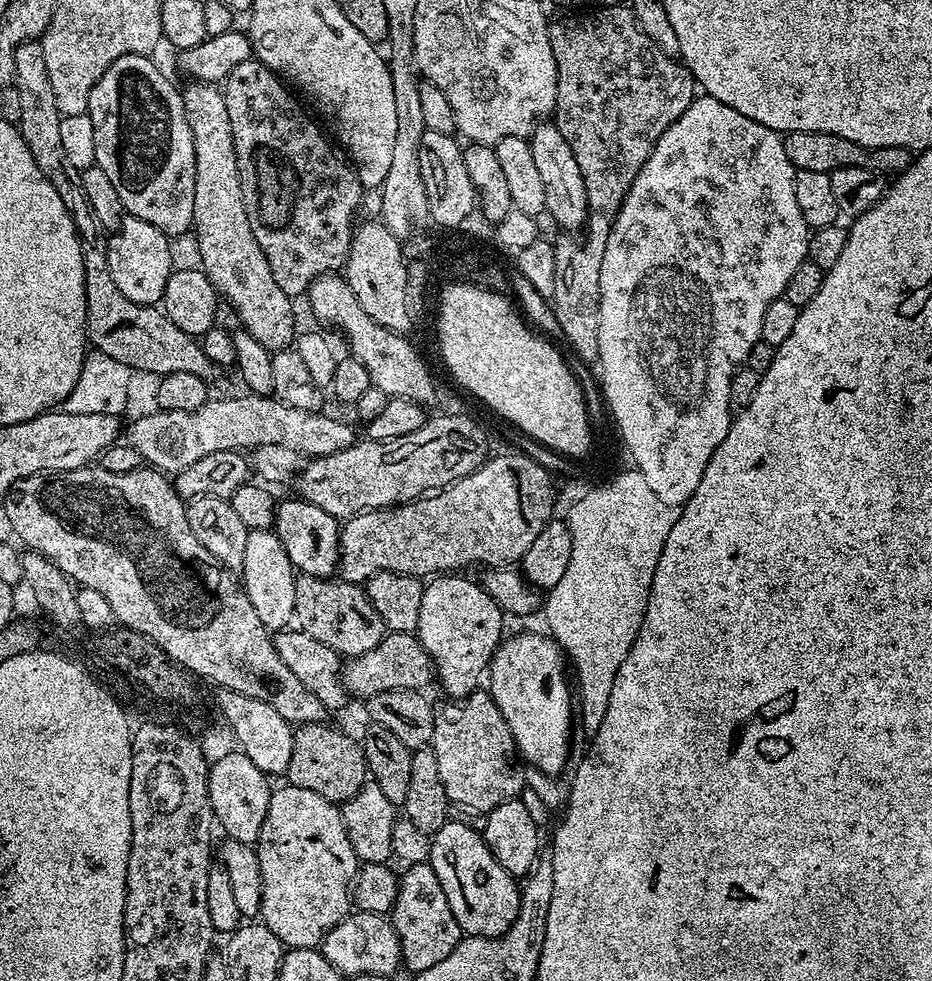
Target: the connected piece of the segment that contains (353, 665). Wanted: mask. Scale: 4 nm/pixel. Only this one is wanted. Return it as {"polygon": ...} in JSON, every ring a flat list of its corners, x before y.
{"polygon":[[385,631,382,642,378,642,378,646,374,646,374,650,366,650,366,654,351,657,342,668,342,683,345,693,349,697,361,696,361,698,367,698,374,694,382,694,386,690,406,690,407,688,424,690,427,689,428,683,433,683,433,680,432,660,426,654,426,650,421,646,419,640,410,632]]}

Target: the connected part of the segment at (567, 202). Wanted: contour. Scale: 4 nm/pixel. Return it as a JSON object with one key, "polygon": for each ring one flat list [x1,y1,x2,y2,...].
{"polygon":[[541,122,532,129,531,136,527,137,530,154,534,158,536,169,539,171,542,186,546,186,546,206,544,212,552,215,552,220,564,234,576,234,588,221,588,203,586,202,586,182,582,178,582,170,578,170,578,161,574,158,574,150,570,150,566,138,562,138,562,130,554,122]]}

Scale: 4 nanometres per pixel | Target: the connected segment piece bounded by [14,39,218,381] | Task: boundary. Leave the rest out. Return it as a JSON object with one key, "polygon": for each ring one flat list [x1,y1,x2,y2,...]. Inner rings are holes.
{"polygon":[[39,39,28,40,25,44,20,44,14,56,14,86,20,95,22,105,22,118,18,125,22,138,34,154,34,162,38,162,38,170,46,174,46,178,58,190,58,198,66,202,66,210,70,210,72,221,76,224,76,231,80,234,80,245,82,246,82,262,84,263,84,273,86,274,86,326,88,327,88,342,93,349,108,354,111,358,116,358,118,362,125,363,132,369,133,373,153,372,156,378,166,374,195,374,203,380,211,381,215,374,218,374,216,364,210,362,202,350,199,341,188,334,186,330,178,330,174,322,170,322,167,316,159,307,150,304,139,304,130,302,118,286,114,286,114,278,110,278,108,273,108,241,105,233,96,221,96,216,92,212,90,202,84,193,84,187,80,184,81,169,70,166,70,161,66,159,66,153,62,147,62,137,60,133,60,111,58,101,54,99,54,89,50,86,50,74,46,74,46,57,42,55,42,46]]}

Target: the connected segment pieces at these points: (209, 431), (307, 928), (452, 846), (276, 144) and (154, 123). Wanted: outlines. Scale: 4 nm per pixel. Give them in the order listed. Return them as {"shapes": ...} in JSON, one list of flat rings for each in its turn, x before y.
{"shapes":[[[243,395,232,396,229,400,210,398,197,412,152,410,149,416,138,417,129,428,127,425,127,443,138,450,140,459,145,465,165,474,185,472,190,466,194,466,194,462,202,462,202,458,206,458,206,454,239,452,241,450,251,450,258,446,286,446,302,458,315,458,317,456,338,454,338,450,346,450,354,443,351,426,343,424,340,420,335,420,332,416,327,416,327,411,298,410,294,406,286,406,281,400,277,400,271,395]],[[285,783,284,788,276,788,270,798,270,806,264,815,264,821,260,827,260,837,256,839,254,845,258,866,262,872,262,902,260,903,259,919,270,930,274,930,277,938,284,943,285,949,290,948,316,948,320,941,324,939,325,934,337,924,339,920,344,919,350,912,350,893,352,890,352,881,356,878,356,869,358,861,354,854,354,846,350,846,350,838,346,834,346,828,340,817,340,810,337,805,331,804,322,794,314,794,314,790,302,790,302,786,294,786]],[[459,818,449,819,438,831,431,833,426,862,438,876,442,894,446,894,446,902,450,902,450,910,465,937,499,938,516,923,518,910,522,907,521,885,517,877,498,866,494,854,490,854,483,835,477,829,466,826]],[[253,58,234,66,234,70,230,70,230,74,222,82,222,91,226,98,226,111,230,114,230,126,234,134,234,146,238,158,238,170,242,178,242,194,246,202,246,214,250,218,250,230,254,230,254,238,258,238,258,246,262,246,262,254,266,254,266,262,270,262,270,274,274,274,274,282,278,282,278,286,282,286,282,290,286,290,288,296,293,298,303,297,309,286,318,277,339,273,343,269,344,263,348,261,354,221,357,219,357,217,355,218,356,211,360,208,360,195,362,195,360,180,357,178,355,171,343,159,340,161,336,157,337,149,330,143,329,137,327,135,324,137,320,133,319,126,300,109,299,102,301,103,301,101,293,95,289,85,281,80,276,73,271,72,261,60]],[[126,54,109,66,106,74,98,78,94,90,90,90,90,102,86,115,90,122,94,122,94,150,96,151,95,167,106,170,106,178,110,178,114,190,118,190,118,198,122,198,122,206,125,213,130,216,142,218,142,222,150,222,150,226,158,226,170,238,177,238,184,231,192,228,194,218,194,134,190,134,190,122,186,122,186,110,184,109,184,97,179,87,175,88,164,77,164,72,152,61,151,55]]]}

